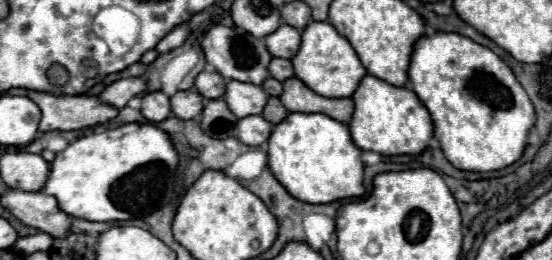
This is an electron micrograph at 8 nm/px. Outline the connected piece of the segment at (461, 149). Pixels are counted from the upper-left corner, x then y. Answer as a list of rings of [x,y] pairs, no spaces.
[[[436,32],[434,36],[422,36],[412,52],[408,70],[412,90],[420,102],[428,108],[434,120],[434,136],[438,138],[448,162],[466,172],[494,172],[518,162],[528,144],[528,132],[534,126],[534,104],[518,84],[508,64],[496,56],[490,48],[472,42],[460,34]]]

